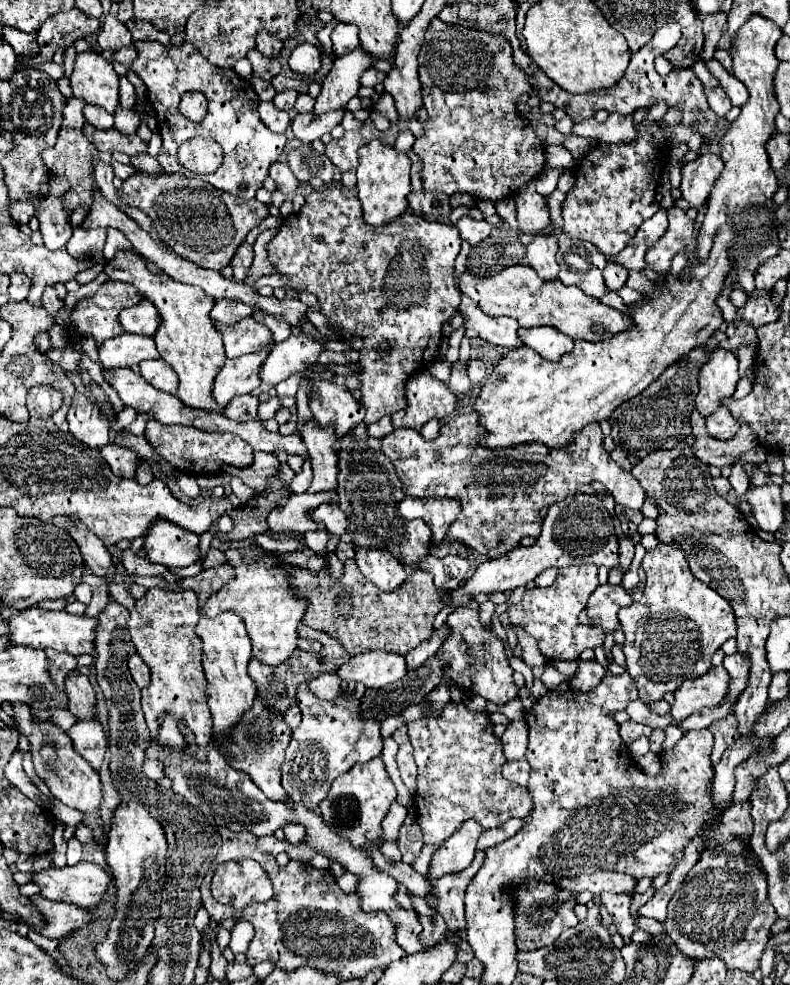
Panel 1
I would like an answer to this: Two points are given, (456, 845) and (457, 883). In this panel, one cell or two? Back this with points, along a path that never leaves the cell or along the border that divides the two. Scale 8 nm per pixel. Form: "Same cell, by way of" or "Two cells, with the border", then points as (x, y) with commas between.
Two cells, with the border (428, 878), (441, 878), (441, 875), (444, 874), (453, 874), (458, 873), (459, 871), (464, 871), (473, 862), (476, 850)

